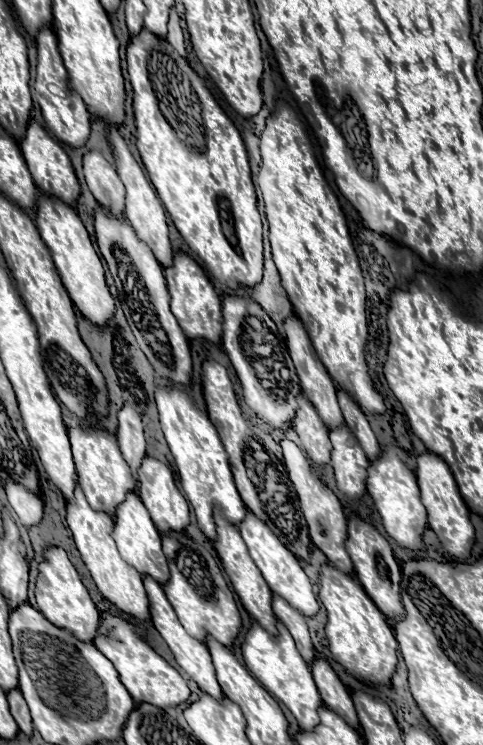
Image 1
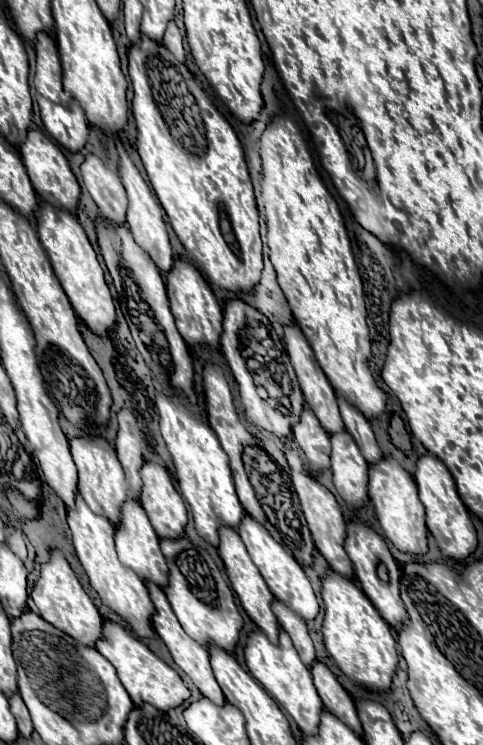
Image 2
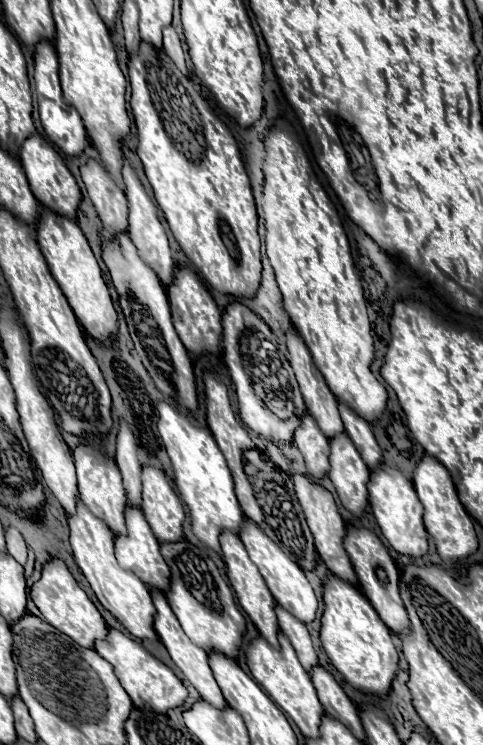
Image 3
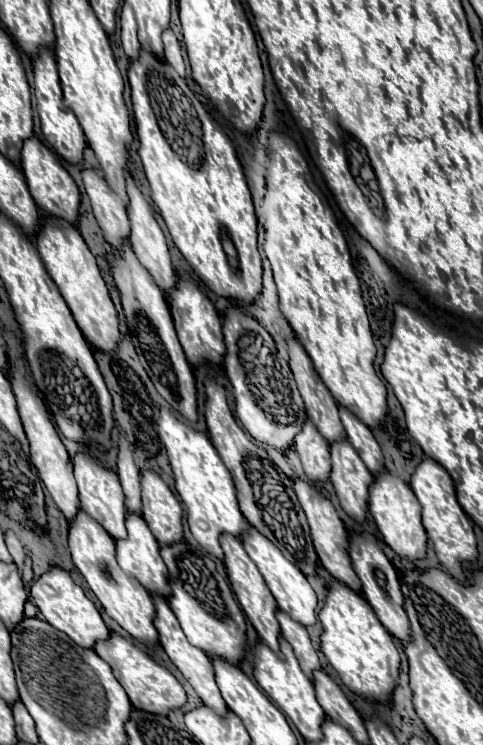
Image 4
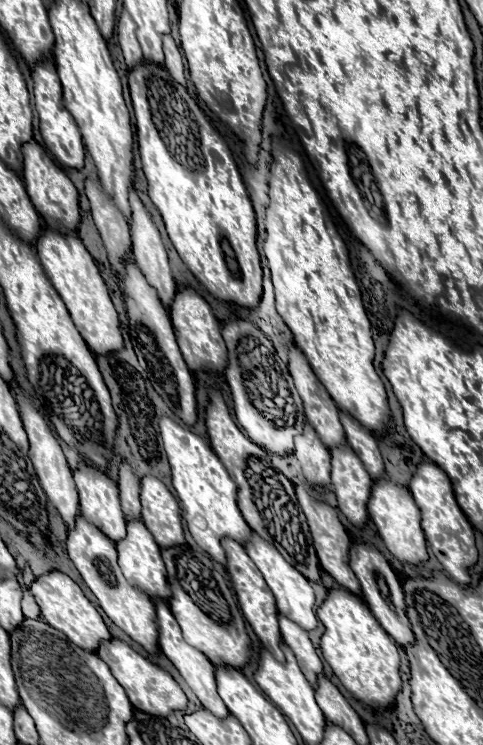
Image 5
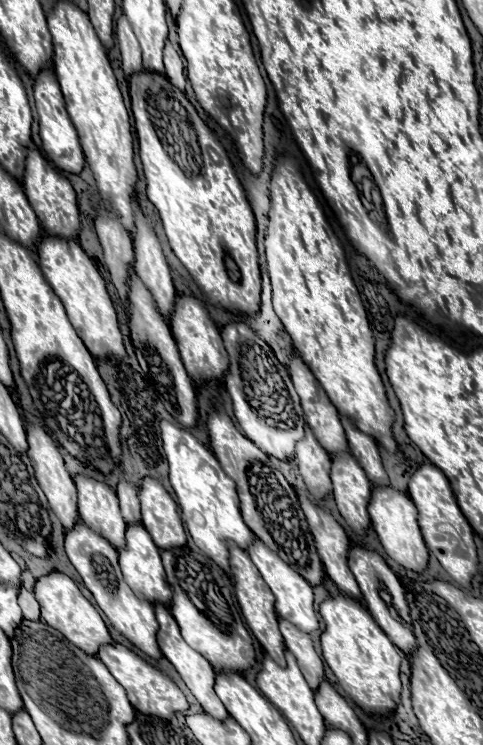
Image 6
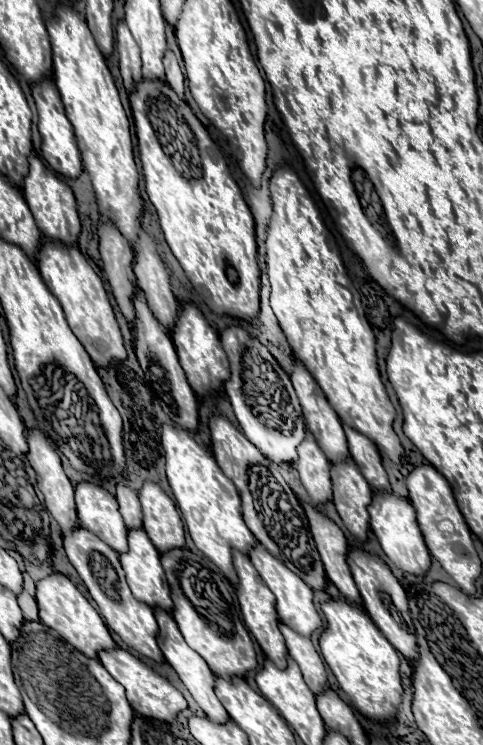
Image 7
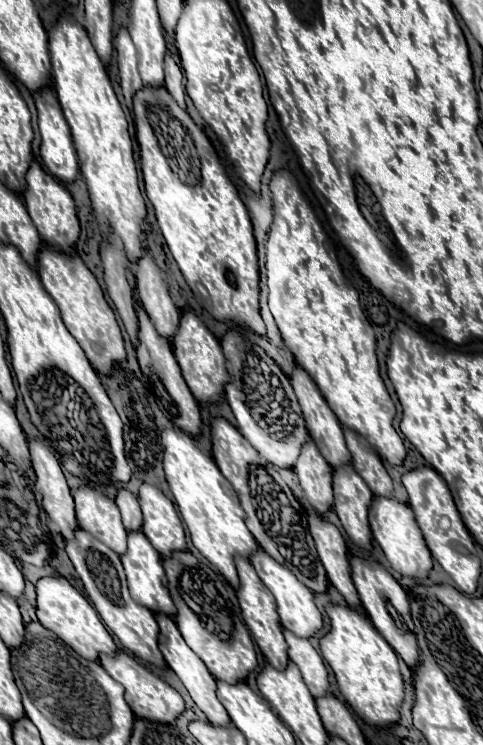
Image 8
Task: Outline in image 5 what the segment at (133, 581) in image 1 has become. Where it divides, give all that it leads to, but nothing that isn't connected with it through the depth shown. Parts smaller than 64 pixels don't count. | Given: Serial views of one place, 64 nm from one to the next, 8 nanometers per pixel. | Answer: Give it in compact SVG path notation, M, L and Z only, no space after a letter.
M84 516L76 518L76 526L68 532L66 540L68 556L82 574L86 586L94 592L98 598L100 608L108 614L108 618L122 628L132 640L136 640L144 650L150 654L158 652L158 628L156 628L156 610L148 594L128 584L128 580L122 576L118 564L116 564L116 544L102 534L94 524L90 524Z

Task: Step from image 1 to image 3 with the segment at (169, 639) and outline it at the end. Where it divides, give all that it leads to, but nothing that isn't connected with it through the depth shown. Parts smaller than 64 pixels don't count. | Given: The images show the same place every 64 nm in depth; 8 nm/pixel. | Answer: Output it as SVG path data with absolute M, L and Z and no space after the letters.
M150 588L150 594L152 594L154 606L156 606L154 630L156 630L156 634L160 636L162 644L166 646L166 650L170 652L172 660L174 660L176 666L184 672L184 676L190 680L190 684L200 692L202 700L210 702L212 706L216 706L216 708L220 708L220 710L226 708L224 696L222 696L222 692L220 692L220 688L218 688L218 684L216 684L216 680L214 680L214 676L212 676L210 666L208 666L208 652L202 650L200 646L196 646L196 644L182 632L182 628L180 628L180 624L178 624L178 620L176 620L176 616L174 616L174 612L170 610L170 606L168 606L168 602L166 602L166 598L164 598L164 592L160 592L160 590L156 590L156 588Z

